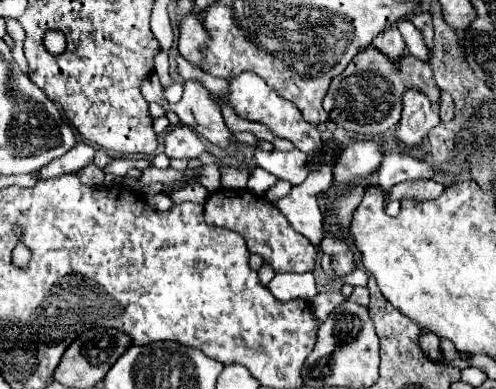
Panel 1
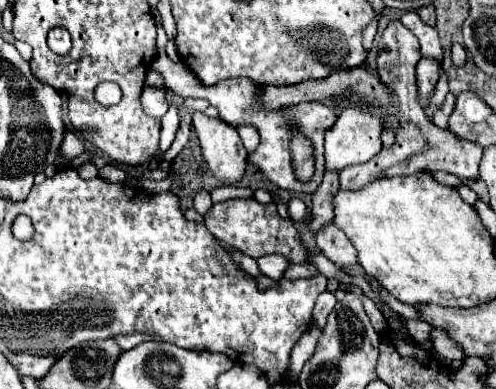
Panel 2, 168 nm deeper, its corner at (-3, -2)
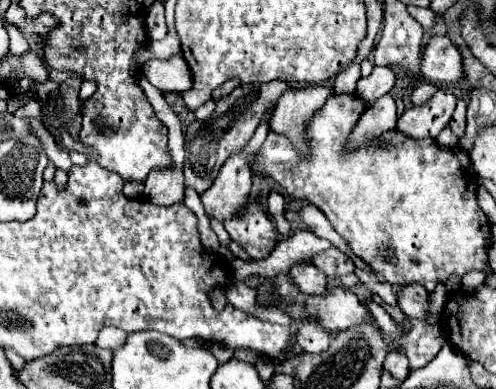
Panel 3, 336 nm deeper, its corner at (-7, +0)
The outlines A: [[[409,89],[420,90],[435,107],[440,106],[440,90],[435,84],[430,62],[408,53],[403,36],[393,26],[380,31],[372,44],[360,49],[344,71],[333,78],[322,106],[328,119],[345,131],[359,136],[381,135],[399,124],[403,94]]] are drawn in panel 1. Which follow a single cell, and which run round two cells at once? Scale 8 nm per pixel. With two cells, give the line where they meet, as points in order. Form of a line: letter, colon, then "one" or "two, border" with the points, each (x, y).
A: two, border (372, 44), (390, 59), (398, 59), (406, 50)

